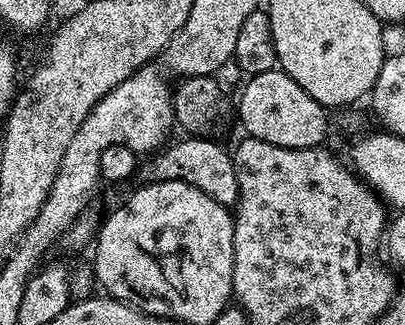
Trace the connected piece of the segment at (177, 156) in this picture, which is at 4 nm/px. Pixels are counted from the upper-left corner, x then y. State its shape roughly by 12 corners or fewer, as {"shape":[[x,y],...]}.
{"shape":[[208,135],[169,144],[142,173],[240,200],[232,153]]}

